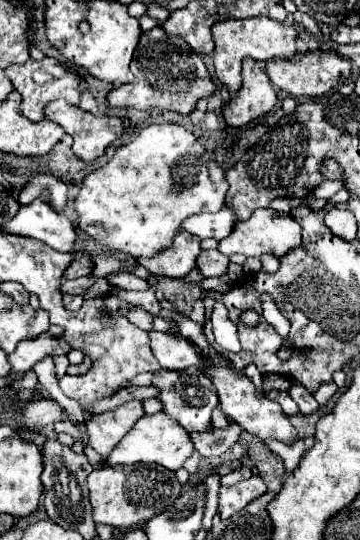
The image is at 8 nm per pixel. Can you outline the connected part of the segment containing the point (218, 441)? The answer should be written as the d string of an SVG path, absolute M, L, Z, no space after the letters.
M229 423L229 427L225 429L213 429L209 433L191 433L191 441L195 449L201 453L201 457L209 459L209 457L221 457L227 449L231 449L239 439L239 433L241 433L239 425Z

